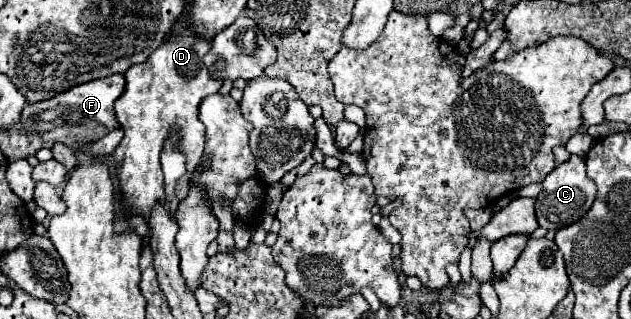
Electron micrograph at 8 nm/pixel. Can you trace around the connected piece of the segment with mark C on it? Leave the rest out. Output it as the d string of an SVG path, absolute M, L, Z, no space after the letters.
M572 155L566 163L560 163L552 173L546 175L542 185L544 189L536 197L536 217L538 217L538 225L544 229L558 231L562 227L568 227L580 221L596 199L596 185L594 181L588 179L586 159L580 155Z

